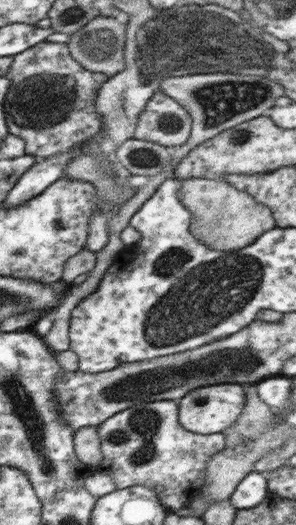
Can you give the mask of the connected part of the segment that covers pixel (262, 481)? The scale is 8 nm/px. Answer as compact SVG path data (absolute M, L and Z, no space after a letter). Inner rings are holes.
M258 471L249 472L235 487L229 501L235 509L251 509L268 497L266 474Z

